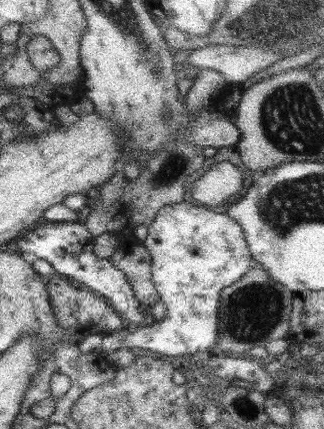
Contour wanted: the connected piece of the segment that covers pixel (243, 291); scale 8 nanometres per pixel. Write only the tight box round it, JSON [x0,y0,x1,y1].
[215,260,292,357]

